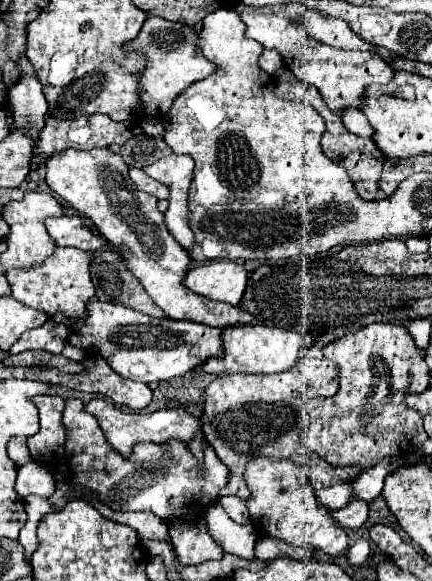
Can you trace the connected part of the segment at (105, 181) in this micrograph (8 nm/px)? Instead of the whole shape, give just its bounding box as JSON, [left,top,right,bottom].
[46,147,256,327]

